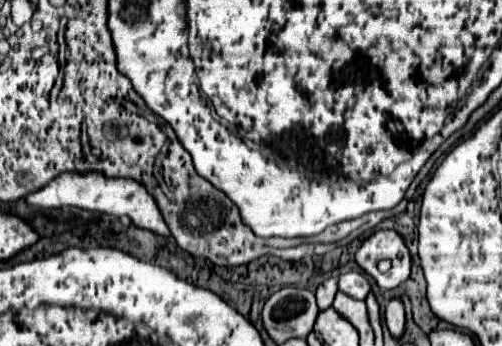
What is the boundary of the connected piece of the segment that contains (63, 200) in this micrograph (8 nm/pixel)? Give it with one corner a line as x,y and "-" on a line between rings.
63,173
55,177
51,183
41,187
35,193
27,195
27,203
35,207
45,207
45,209
61,209
61,207
75,207
75,209
87,209
87,211
99,211
99,213
109,213
115,217
127,215
135,227
147,229
155,235
169,237
169,227
165,225
161,211
151,199
151,195
145,191
145,187
133,179
109,179
101,173

